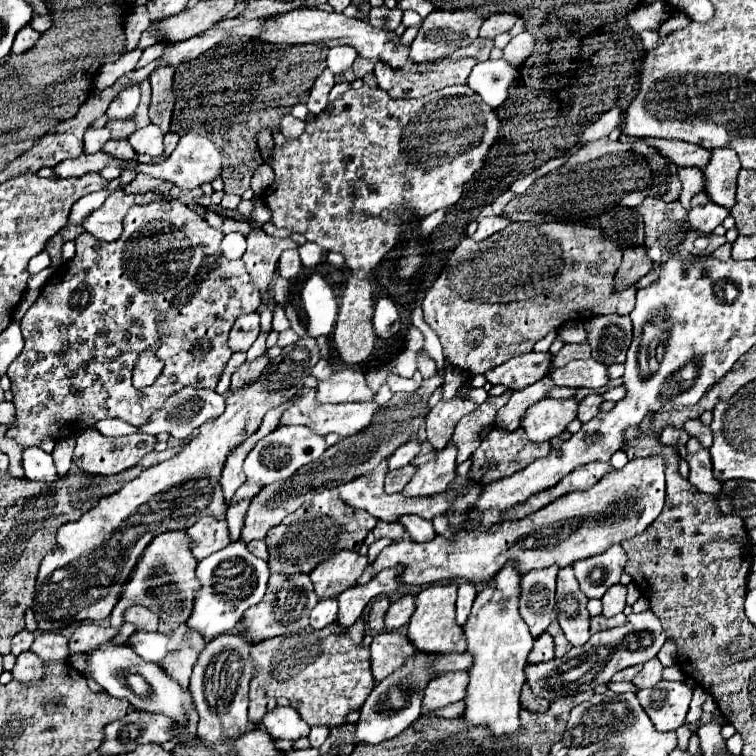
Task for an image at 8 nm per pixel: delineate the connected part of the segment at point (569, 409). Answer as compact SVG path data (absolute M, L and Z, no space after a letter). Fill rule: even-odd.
M544 398L526 410L526 416L522 416L520 420L520 428L534 442L548 442L550 438L560 436L566 430L566 426L576 418L576 410L578 402L574 398Z

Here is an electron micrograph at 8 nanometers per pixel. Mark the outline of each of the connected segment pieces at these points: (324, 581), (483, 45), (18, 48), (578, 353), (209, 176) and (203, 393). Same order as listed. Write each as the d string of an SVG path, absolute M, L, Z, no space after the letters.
M350 550L336 552L330 560L318 564L310 574L316 596L324 600L352 588L356 580L362 576L366 566L368 566L368 556Z
M476 38L470 46L466 48L458 48L456 52L452 52L448 58L450 60L460 60L460 58L476 58L478 62L488 60L490 58L490 50L494 48L494 40L492 38Z
M26 26L22 28L18 34L16 34L16 40L14 40L14 46L12 46L12 54L22 54L22 52L28 52L30 48L34 48L34 44L38 42L40 34L36 30L32 30L32 26Z
M566 344L554 356L554 368L566 366L570 360L576 360L576 358L590 358L590 346L588 344Z
M190 132L190 134L180 138L176 150L164 162L158 162L158 164L122 162L122 164L124 164L124 168L136 168L138 172L154 176L158 180L168 180L168 182L176 184L180 190L192 190L192 188L198 188L206 182L212 182L220 174L220 170L222 170L222 152L218 152L218 148L208 138Z
M182 388L178 390L174 396L170 396L162 408L158 412L154 412L154 418L150 416L150 420L140 428L140 432L146 434L160 434L160 432L168 432L174 438L186 440L196 428L200 428L204 422L218 418L224 412L224 396L220 396L216 390L200 390L200 388Z

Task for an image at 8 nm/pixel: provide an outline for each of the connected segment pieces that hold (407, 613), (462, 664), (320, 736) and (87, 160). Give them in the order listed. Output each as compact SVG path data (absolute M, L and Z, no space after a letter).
M414 594L398 598L396 602L390 604L390 608L386 612L386 618L384 618L386 630L392 632L392 630L398 630L398 628L406 626L412 614L414 614Z
M468 652L464 654L444 654L438 656L436 660L436 670L438 672L456 672L456 670L468 670L472 664L472 656Z
M312 726L312 730L310 730L310 734L308 734L308 740L310 740L310 744L314 746L314 748L320 748L322 746L322 742L328 738L328 728L322 728L322 726Z
M94 152L94 154L80 154L76 158L64 160L54 168L56 178L74 178L84 176L90 172L100 172L112 158L106 152Z

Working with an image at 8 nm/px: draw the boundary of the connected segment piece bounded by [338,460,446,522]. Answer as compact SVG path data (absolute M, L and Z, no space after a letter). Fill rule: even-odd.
M382 460L382 464L378 464L366 476L354 478L350 484L338 486L338 492L340 492L342 500L346 504L350 504L352 508L366 510L368 514L372 514L374 518L384 520L384 522L398 522L398 516L406 516L406 514L416 514L420 518L432 520L438 512L446 512L446 492L442 492L442 496L426 496L426 498L408 498L408 496L402 496L402 494L386 494L384 492L386 470L388 470L388 460Z

